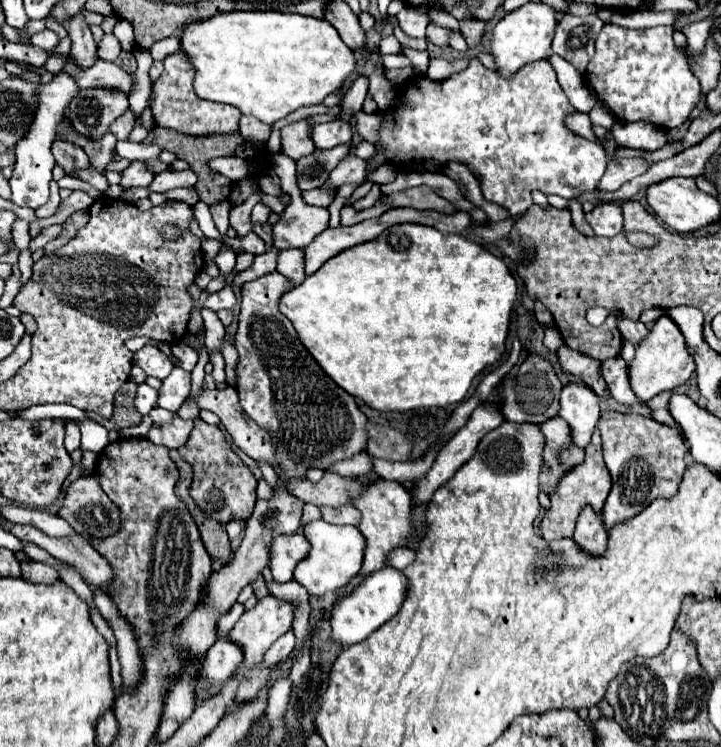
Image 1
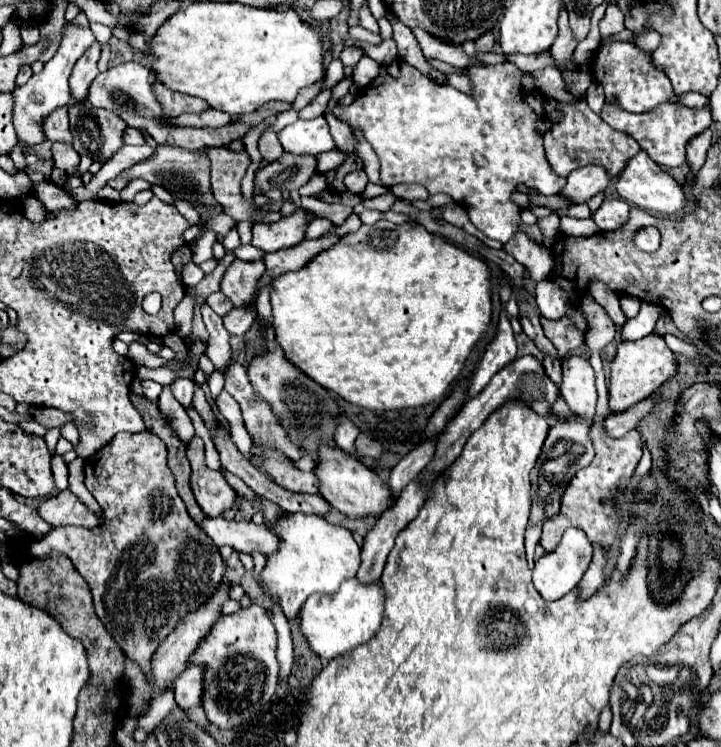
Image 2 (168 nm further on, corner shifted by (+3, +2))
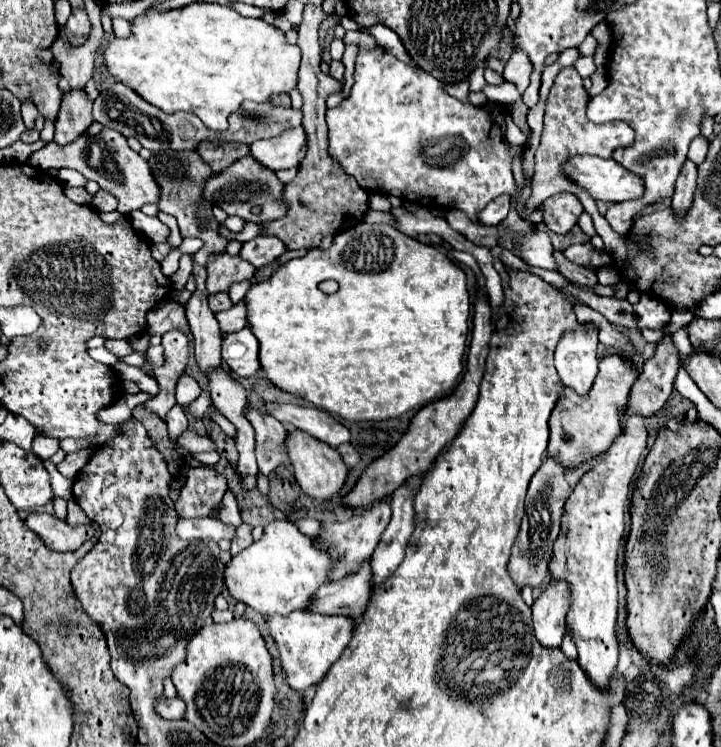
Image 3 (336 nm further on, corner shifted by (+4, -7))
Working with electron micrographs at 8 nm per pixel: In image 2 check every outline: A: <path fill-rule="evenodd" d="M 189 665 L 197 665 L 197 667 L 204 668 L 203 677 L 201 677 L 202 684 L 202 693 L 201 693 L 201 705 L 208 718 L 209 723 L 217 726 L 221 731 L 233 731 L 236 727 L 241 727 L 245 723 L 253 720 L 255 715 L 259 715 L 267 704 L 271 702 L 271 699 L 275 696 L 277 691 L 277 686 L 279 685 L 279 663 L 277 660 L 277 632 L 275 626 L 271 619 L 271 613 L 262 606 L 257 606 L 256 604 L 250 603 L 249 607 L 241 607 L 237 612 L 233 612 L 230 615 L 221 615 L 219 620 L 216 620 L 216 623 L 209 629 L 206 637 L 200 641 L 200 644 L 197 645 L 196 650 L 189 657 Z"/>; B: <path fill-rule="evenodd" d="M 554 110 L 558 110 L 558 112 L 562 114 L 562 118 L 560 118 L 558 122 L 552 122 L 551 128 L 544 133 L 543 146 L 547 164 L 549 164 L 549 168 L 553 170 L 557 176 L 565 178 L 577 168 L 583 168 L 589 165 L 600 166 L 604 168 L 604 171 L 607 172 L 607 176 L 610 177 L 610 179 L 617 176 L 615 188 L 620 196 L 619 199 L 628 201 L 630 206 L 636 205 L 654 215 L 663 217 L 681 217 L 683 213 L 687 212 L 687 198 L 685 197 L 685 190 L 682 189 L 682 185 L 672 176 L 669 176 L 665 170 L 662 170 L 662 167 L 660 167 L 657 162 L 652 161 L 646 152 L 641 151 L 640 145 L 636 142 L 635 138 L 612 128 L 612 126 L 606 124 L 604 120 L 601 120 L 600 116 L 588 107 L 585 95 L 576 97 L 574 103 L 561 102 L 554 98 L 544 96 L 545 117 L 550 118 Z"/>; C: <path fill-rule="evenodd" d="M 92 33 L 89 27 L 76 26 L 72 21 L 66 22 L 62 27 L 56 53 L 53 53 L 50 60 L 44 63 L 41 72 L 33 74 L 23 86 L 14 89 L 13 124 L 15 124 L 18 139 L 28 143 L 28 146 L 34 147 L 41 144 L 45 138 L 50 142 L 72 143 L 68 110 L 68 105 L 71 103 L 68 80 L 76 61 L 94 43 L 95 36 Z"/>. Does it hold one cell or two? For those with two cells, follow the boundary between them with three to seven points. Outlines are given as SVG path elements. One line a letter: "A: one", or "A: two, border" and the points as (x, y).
A: one
B: two, border (641, 151), (638, 151), (624, 164), (617, 177)
C: two, border (67, 105), (54, 108), (40, 122), (40, 127), (45, 137)

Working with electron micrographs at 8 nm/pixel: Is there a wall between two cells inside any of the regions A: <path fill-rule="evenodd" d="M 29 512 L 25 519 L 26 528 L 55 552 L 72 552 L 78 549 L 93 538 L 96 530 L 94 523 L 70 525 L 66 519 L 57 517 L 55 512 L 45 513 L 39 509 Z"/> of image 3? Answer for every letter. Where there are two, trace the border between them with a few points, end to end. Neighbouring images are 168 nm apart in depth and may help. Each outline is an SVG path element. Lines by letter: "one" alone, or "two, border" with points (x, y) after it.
A: one

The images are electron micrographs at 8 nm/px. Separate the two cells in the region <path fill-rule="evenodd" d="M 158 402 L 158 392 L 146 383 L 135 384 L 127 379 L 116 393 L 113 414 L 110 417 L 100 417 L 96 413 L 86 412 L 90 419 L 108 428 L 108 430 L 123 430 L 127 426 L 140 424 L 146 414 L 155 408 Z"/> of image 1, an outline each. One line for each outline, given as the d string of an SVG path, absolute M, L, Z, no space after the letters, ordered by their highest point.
M127 379L121 385L119 391L116 393L116 400L114 401L113 414L110 417L100 417L96 413L86 412L90 419L101 424L101 426L108 428L108 430L123 430L127 426L136 426L140 424L143 416L136 410L134 406L134 399L138 384L131 379Z
M146 383L138 385L134 406L142 416L149 415L149 412L155 408L157 402L158 392L154 388L149 387Z

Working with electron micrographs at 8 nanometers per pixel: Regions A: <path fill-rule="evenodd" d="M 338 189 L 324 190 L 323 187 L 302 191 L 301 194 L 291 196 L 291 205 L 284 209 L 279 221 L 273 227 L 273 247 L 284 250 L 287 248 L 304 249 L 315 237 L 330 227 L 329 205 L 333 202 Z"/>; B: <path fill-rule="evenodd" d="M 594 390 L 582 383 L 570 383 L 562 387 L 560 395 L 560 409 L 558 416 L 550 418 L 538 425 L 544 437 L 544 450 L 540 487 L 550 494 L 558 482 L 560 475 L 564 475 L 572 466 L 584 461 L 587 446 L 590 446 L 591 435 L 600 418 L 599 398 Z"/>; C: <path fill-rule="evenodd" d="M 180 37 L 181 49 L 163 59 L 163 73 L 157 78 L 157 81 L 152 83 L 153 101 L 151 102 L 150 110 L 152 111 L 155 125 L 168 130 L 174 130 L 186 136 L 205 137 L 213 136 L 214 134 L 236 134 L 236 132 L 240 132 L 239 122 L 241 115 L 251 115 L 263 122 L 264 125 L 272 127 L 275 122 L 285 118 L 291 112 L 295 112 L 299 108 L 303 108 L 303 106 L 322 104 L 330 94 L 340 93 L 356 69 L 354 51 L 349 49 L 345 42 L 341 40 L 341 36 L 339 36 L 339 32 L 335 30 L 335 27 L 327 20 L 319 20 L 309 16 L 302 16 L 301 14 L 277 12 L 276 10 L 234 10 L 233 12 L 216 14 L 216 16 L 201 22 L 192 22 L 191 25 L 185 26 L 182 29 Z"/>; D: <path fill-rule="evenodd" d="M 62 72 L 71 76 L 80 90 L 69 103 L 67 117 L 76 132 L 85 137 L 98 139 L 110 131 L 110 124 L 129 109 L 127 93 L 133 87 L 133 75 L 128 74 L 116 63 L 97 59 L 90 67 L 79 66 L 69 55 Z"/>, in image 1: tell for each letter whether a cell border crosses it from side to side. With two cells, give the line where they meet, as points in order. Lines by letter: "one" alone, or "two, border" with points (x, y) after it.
A: two, border (301, 194), (301, 197), (308, 204), (327, 208)
B: two, border (557, 416), (567, 424), (570, 441), (583, 449)
C: two, border (182, 48), (182, 51), (194, 67), (194, 91), (204, 99), (230, 103), (242, 114)
D: two, border (80, 89), (106, 87), (121, 89), (126, 94)

